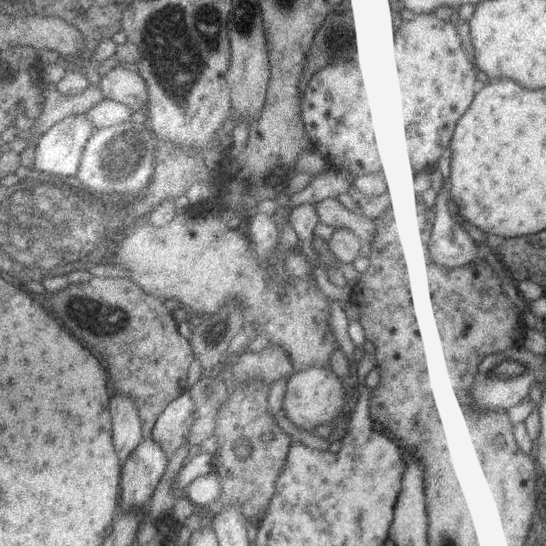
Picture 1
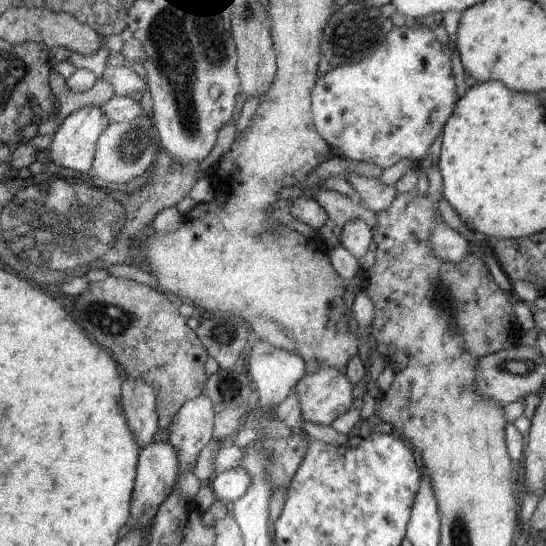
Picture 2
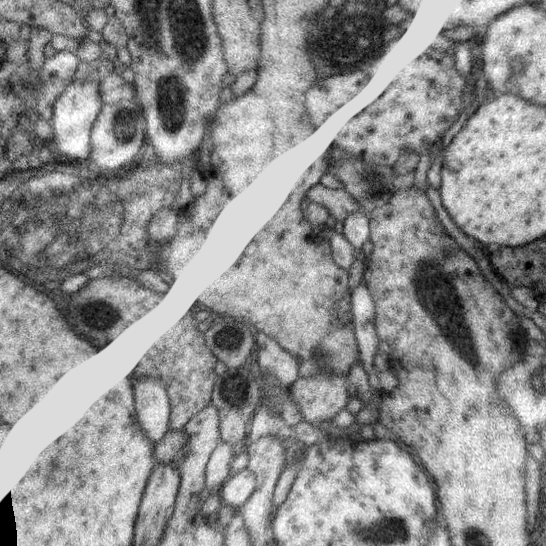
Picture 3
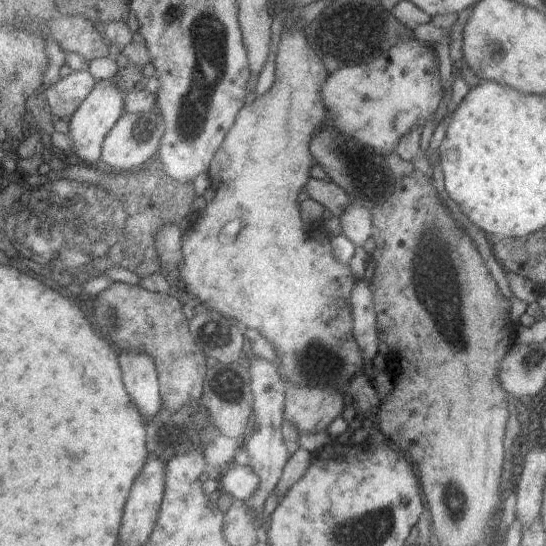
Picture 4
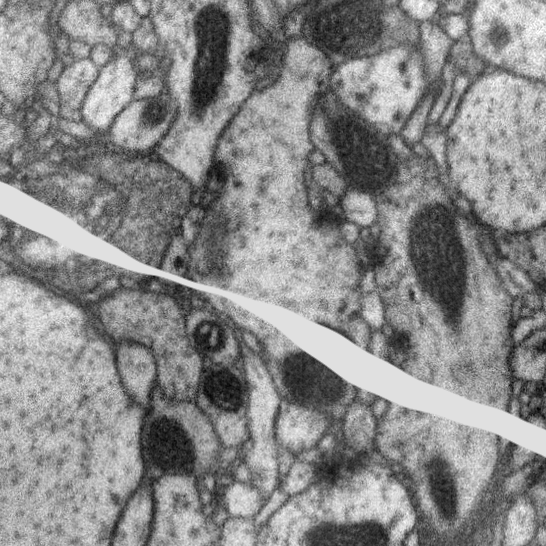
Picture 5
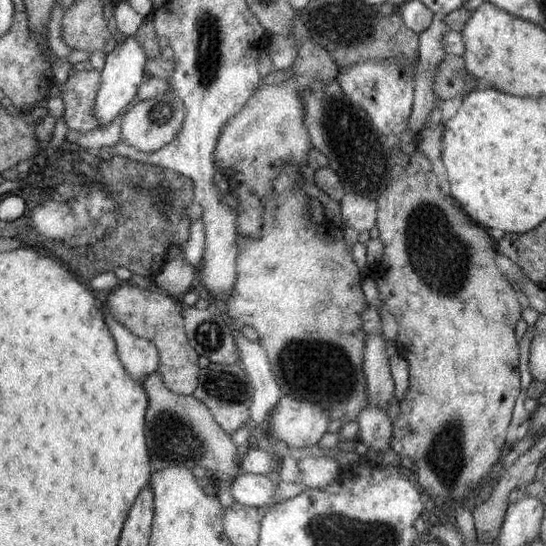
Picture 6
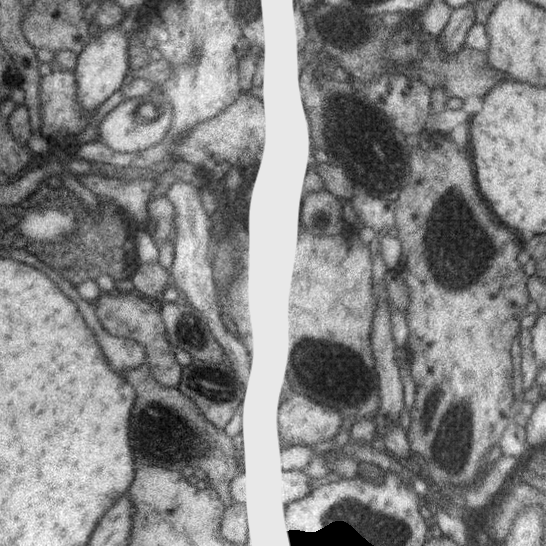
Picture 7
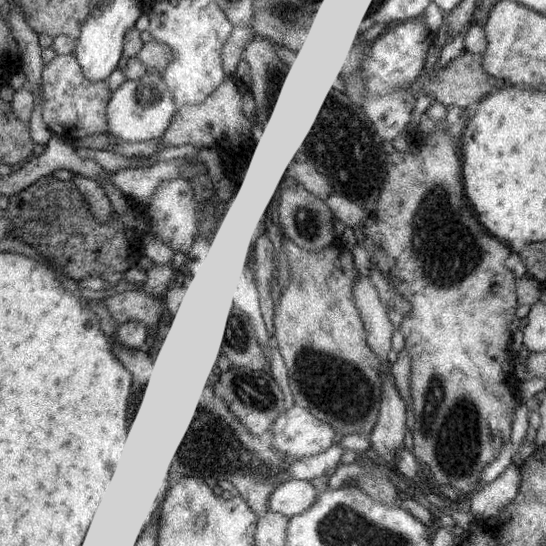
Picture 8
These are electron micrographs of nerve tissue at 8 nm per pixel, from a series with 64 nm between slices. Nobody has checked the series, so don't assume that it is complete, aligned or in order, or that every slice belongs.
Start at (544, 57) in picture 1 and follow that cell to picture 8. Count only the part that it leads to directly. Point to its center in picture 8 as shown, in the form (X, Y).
(527, 48)

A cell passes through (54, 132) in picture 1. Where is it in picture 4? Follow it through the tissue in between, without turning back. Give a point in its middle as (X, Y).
(99, 112)

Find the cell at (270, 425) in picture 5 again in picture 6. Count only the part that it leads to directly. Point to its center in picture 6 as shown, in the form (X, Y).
(266, 393)

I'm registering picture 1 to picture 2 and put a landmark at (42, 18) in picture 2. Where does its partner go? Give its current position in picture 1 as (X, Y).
(30, 21)

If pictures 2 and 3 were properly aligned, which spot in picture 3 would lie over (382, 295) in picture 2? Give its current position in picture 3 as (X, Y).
(380, 294)

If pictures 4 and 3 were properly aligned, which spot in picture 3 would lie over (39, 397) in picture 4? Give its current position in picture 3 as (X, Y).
(19, 391)

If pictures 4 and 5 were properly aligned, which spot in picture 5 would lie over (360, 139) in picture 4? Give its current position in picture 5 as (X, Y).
(364, 130)

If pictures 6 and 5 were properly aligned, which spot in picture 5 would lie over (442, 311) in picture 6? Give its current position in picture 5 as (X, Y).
(437, 305)

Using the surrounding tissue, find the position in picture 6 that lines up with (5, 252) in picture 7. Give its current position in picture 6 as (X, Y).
(26, 240)

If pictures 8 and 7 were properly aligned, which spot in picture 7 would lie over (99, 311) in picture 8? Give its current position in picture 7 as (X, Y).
(100, 319)

